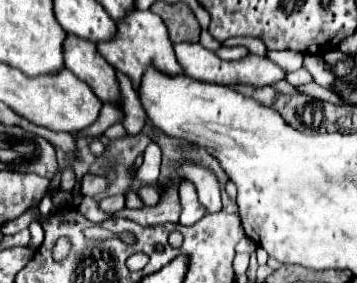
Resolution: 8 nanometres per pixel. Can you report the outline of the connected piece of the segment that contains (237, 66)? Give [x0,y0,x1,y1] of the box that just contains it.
[175,43,285,87]

